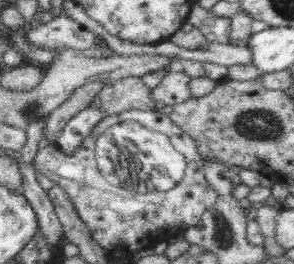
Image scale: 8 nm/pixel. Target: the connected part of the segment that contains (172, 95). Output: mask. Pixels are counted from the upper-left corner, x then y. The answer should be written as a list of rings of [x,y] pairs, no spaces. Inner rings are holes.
[[[179,67],[171,69],[166,73],[164,79],[151,89],[151,98],[166,106],[184,103],[192,98],[188,83],[192,78],[188,77]]]

